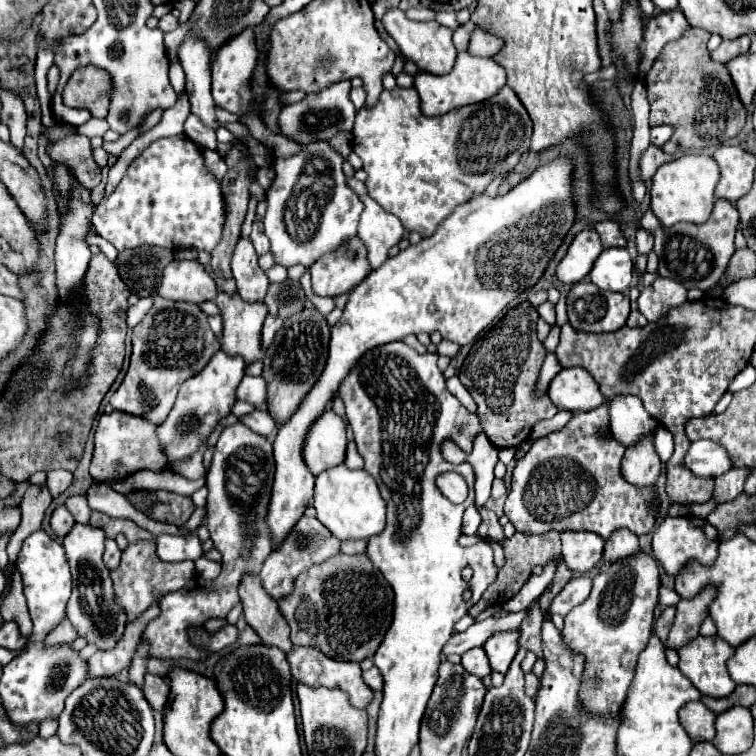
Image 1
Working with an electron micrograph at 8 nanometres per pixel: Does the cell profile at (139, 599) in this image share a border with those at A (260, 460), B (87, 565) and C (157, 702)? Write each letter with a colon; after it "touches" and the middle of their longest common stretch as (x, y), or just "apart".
A: touches (178, 589)
B: touches (113, 598)
C: apart

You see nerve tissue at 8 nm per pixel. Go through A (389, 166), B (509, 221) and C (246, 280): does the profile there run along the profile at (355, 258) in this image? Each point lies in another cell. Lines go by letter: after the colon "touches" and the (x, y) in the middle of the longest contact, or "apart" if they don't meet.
A: apart
B: touches (360, 281)
C: apart

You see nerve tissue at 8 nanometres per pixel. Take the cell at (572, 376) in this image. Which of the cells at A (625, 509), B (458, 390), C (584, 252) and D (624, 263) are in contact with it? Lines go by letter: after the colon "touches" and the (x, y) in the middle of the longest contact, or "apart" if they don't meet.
A: touches (591, 409)
B: apart
C: apart
D: apart

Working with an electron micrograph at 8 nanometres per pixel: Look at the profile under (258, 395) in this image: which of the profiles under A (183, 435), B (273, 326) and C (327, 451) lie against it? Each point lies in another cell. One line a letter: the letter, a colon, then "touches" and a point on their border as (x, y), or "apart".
A: touches (236, 387)
B: apart
C: apart

